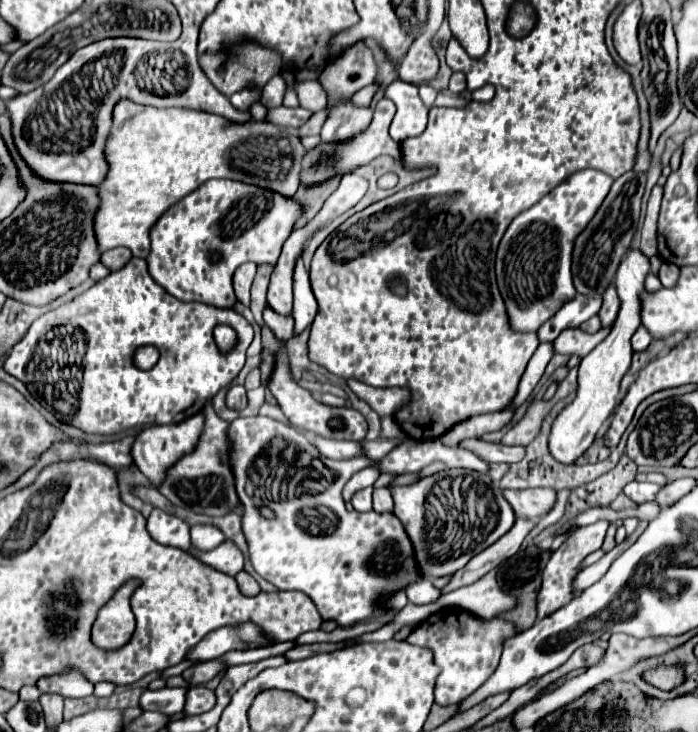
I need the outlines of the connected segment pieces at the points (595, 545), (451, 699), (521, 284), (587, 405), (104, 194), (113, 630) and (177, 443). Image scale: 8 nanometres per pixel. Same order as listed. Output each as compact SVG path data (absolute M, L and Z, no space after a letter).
M599 520L595 524L589 524L585 528L577 528L575 532L569 534L569 538L561 544L559 550L555 550L543 570L543 582L541 582L541 592L537 592L537 618L547 618L549 614L557 612L559 608L567 606L573 598L577 598L581 592L573 590L573 578L581 572L581 562L595 550L601 548L605 532L609 528L609 522Z
M443 608L441 612L421 622L411 632L407 642L415 646L431 648L435 652L435 664L441 668L441 674L437 676L437 684L435 684L435 702L441 706L449 706L465 700L469 694L473 694L473 690L481 686L481 682L485 682L493 674L501 658L503 640L515 634L517 632L511 622L499 618L481 622L467 610Z
M581 170L571 174L555 190L543 196L535 206L521 212L507 228L495 260L497 284L507 304L511 328L517 332L535 332L577 292L571 280L573 240L589 224L605 200L613 178L599 170Z
M631 250L619 270L617 270L617 278L615 278L615 286L621 298L621 310L619 316L613 324L611 334L593 348L593 352L589 352L581 364L579 364L579 388L577 388L577 396L571 404L567 404L559 416L553 422L551 434L549 434L549 452L551 456L561 462L561 464L575 464L577 458L581 454L585 454L585 450L593 444L597 432L601 430L601 426L605 424L605 420L609 418L609 414L613 412L615 404L617 404L617 394L619 394L619 382L623 378L623 374L627 372L627 368L631 366L631 336L633 332L641 326L641 290L645 276L649 274L651 266L649 266L649 258L643 256L639 250Z
M129 100L117 102L113 110L113 126L105 142L105 160L109 162L109 174L103 182L97 184L101 196L101 206L95 214L95 234L97 246L103 252L125 246L137 258L147 258L149 254L149 230L157 218L175 202L179 202L189 192L197 190L203 182L211 178L229 178L245 184L253 184L271 192L277 192L285 198L293 198L299 188L299 170L303 154L307 152L299 136L301 128L279 128L273 124L252 126L252 121L245 124L229 122L217 114L201 114L199 110L183 108L153 108L141 106Z
M125 582L119 592L99 610L93 624L93 638L99 648L113 650L129 642L135 630L135 616L131 610L130 598L135 592L137 582Z
M195 414L179 424L169 424L169 426L149 426L149 428L143 428L137 436L135 436L135 442L131 446L131 458L133 458L133 464L151 480L153 486L157 486L157 482L161 482L169 470L169 466L173 466L177 462L177 458L189 454L199 436L201 436L201 430L203 430L203 416L201 414Z

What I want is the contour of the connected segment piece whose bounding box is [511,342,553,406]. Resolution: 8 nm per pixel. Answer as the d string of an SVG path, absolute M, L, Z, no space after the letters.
M549 342L547 344L539 344L539 350L529 360L529 366L527 366L527 370L525 370L521 382L519 382L519 392L517 392L517 396L515 396L515 400L513 400L511 406L521 406L521 404L527 402L529 394L537 386L539 378L545 372L545 366L549 364L551 358L553 358L553 348L549 348Z

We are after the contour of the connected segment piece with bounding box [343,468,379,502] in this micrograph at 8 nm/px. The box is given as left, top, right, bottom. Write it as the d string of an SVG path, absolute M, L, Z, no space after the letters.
M365 468L365 470L357 472L357 474L347 482L345 492L343 492L343 500L345 500L345 502L349 502L349 500L351 500L351 496L353 496L357 490L367 488L367 486L373 486L373 482L377 480L377 476L379 476L379 472L377 472L377 470L373 470L373 468Z

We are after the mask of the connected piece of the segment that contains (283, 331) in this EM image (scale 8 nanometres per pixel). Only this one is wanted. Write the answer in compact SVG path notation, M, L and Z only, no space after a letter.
M265 310L265 326L273 330L275 338L281 342L287 342L293 336L293 318L285 318L281 314L275 314L273 310Z

